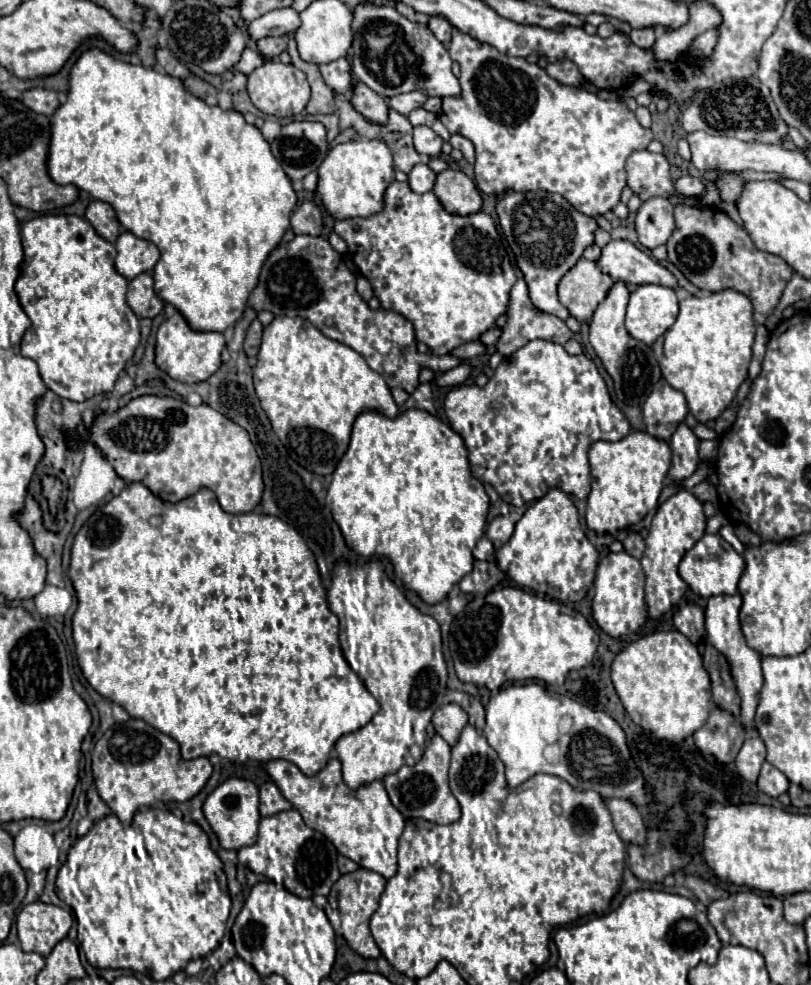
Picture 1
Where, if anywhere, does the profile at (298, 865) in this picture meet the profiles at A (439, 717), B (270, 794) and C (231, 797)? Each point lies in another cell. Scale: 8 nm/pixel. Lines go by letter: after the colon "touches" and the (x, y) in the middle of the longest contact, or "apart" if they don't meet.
A: apart
B: touches (276, 813)
C: touches (256, 836)

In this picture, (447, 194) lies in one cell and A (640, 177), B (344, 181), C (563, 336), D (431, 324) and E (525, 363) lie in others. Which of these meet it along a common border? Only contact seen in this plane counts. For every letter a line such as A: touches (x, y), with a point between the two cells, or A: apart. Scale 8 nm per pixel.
A: apart
B: apart
C: apart
D: touches (448, 211)
E: apart

